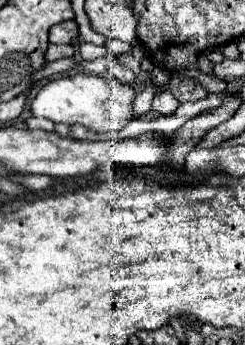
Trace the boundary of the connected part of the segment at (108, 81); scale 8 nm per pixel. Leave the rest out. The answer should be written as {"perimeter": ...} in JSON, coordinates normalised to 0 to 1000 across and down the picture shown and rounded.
{"perimeter":[[[384,214],[253,220],[196,238],[155,267],[155,278],[131,296],[131,336],[269,359],[318,354],[400,388],[482,388],[531,348],[563,336],[547,325],[547,284],[555,261],[522,243],[490,243],[457,220],[384,220]]]}

